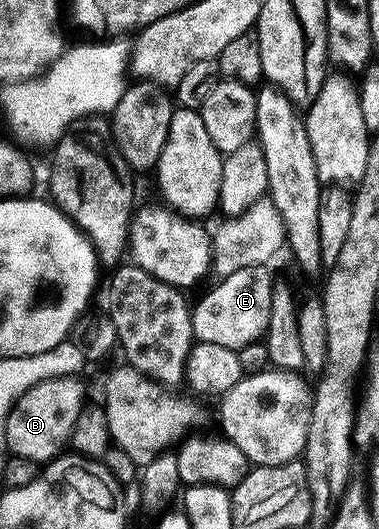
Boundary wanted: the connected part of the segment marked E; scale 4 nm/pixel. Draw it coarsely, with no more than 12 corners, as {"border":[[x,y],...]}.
{"border":[[265,266],[223,275],[198,304],[197,342],[237,351],[265,336]]}

